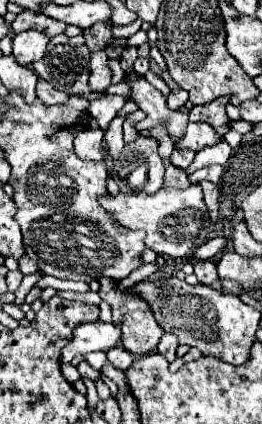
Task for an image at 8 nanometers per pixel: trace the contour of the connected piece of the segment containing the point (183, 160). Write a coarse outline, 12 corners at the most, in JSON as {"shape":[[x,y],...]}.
{"shape":[[173,151],[169,157],[175,167],[187,169],[191,165],[193,151]]}

